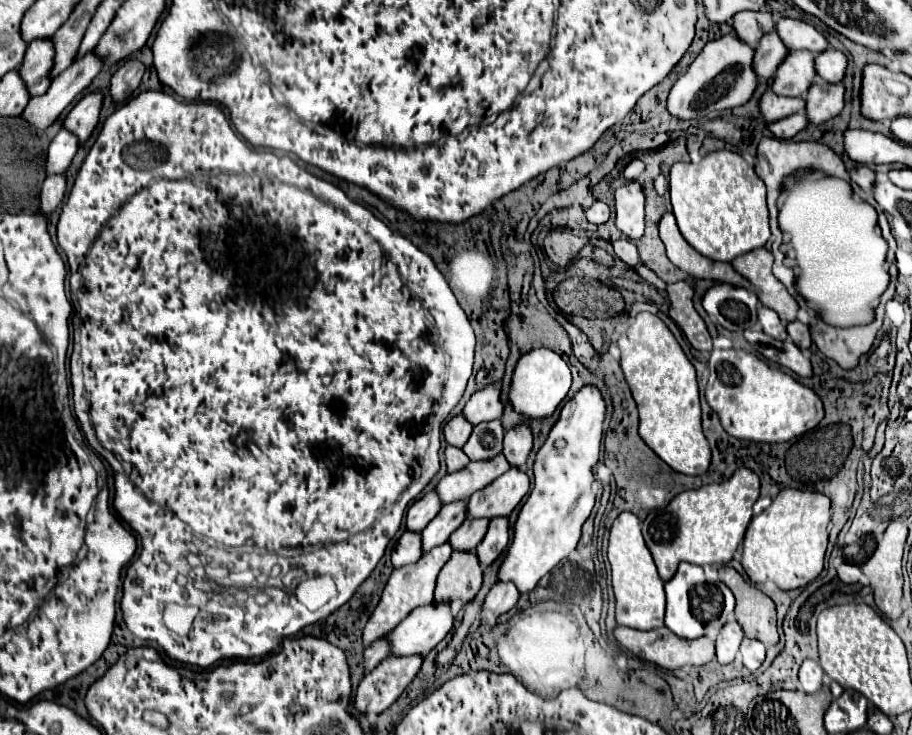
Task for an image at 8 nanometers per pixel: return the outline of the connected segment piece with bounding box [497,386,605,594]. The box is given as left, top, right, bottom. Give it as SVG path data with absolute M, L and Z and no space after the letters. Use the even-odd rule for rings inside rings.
M583 386L569 402L565 402L557 424L537 452L533 466L533 490L519 510L513 524L513 544L507 548L507 554L497 570L497 580L513 582L519 594L531 592L551 568L575 550L579 542L581 526L595 504L595 492L591 488L595 478L591 468L599 460L603 420L605 402L601 392L595 386Z

